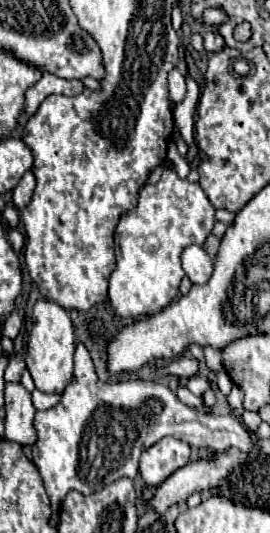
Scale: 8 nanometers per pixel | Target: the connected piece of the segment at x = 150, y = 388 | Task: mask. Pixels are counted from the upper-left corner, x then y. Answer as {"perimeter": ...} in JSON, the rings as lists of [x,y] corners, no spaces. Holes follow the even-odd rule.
{"perimeter":[[[76,343],[74,351],[74,379],[72,383],[62,391],[60,403],[46,411],[36,411],[34,417],[34,429],[36,429],[36,441],[32,445],[32,463],[36,465],[46,493],[50,497],[52,511],[58,511],[60,501],[66,497],[68,491],[76,489],[80,493],[94,493],[116,479],[128,477],[134,479],[138,475],[138,459],[142,455],[142,449],[148,449],[154,445],[154,441],[160,441],[162,437],[178,437],[180,441],[190,443],[192,447],[208,447],[216,453],[224,453],[228,447],[238,447],[246,453],[254,447],[254,437],[248,433],[248,429],[232,415],[214,415],[208,411],[196,411],[188,405],[184,405],[166,385],[156,381],[102,381],[96,375],[94,363],[90,359],[88,349],[82,343]],[[40,415],[48,415],[40,423]]]}

